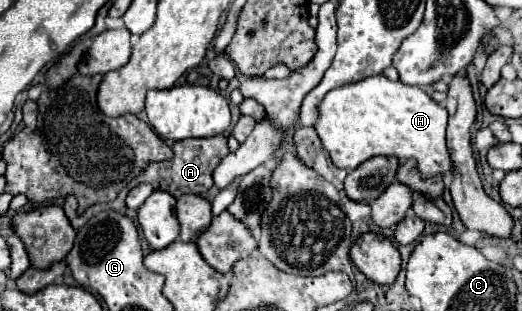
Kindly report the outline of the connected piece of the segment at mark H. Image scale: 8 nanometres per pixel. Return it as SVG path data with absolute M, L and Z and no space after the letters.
M384 74L362 82L330 90L318 106L320 120L314 124L322 146L338 168L354 170L374 156L396 156L416 160L424 178L452 172L452 160L446 146L446 108L438 106L422 88L392 82Z

